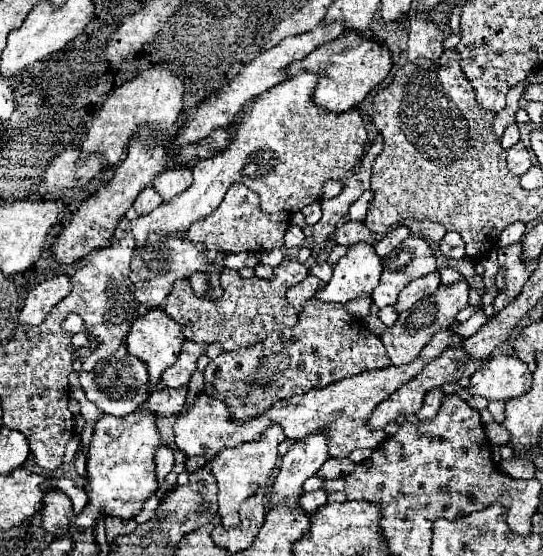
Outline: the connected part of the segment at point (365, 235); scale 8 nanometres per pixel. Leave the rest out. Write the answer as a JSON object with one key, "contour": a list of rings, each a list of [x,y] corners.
{"contour":[[[347,220],[345,224],[341,224],[337,230],[335,230],[335,242],[341,244],[341,246],[351,246],[355,242],[379,242],[379,236],[369,232],[367,226],[363,222],[355,222],[355,220]]]}

